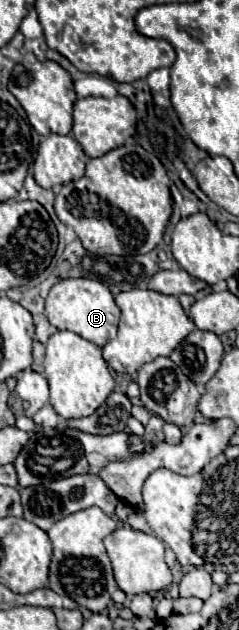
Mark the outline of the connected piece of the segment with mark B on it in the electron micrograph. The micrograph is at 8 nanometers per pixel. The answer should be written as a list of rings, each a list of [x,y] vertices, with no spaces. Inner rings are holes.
[[[91,279],[59,281],[57,285],[51,287],[51,291],[47,295],[45,315],[53,327],[73,331],[99,347],[103,347],[107,341],[111,341],[117,335],[119,307],[115,305],[111,291],[101,281],[91,281]]]

